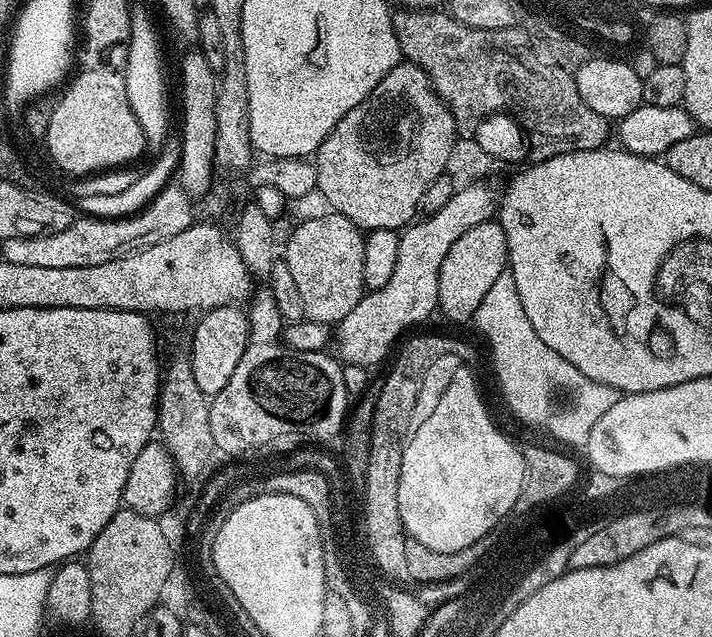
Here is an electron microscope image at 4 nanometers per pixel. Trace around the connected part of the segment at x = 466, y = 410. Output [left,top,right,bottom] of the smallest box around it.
[398,366,525,554]

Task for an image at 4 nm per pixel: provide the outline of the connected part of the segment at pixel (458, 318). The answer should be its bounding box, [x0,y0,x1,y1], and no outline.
[438,219,509,324]

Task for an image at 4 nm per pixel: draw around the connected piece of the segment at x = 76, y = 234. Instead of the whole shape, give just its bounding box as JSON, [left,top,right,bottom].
[2,186,197,266]

